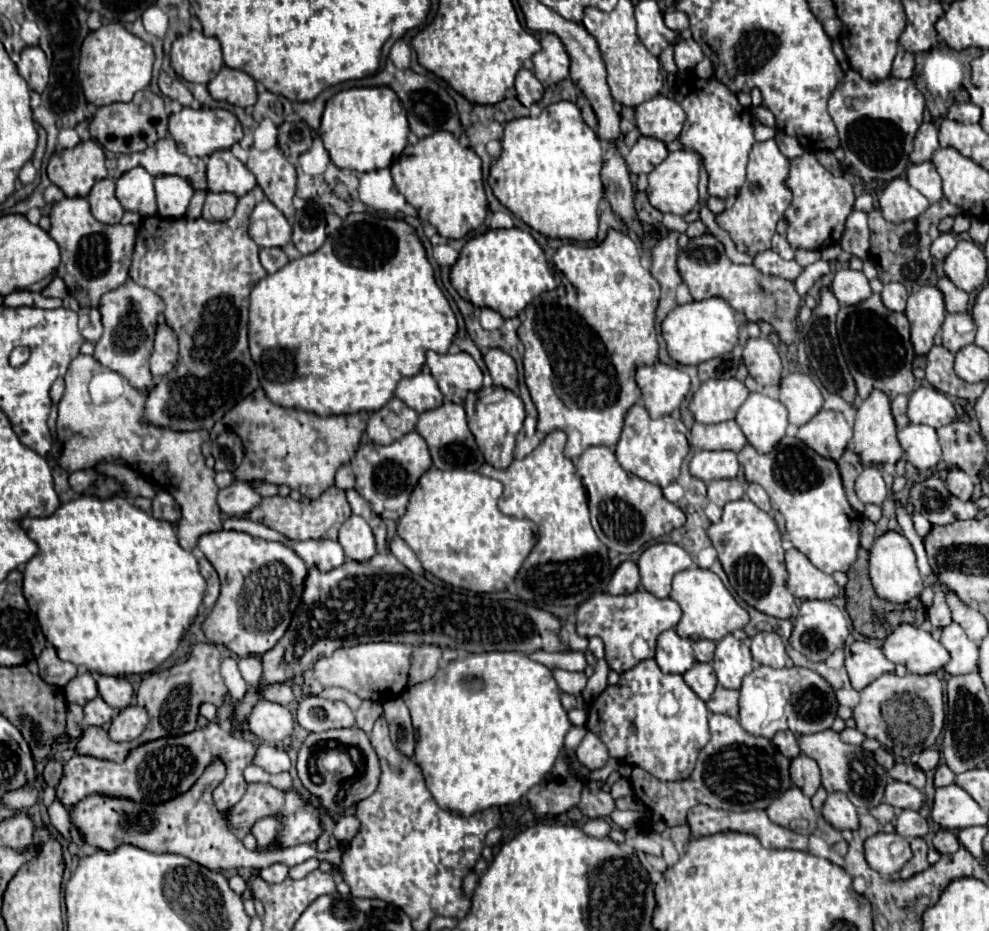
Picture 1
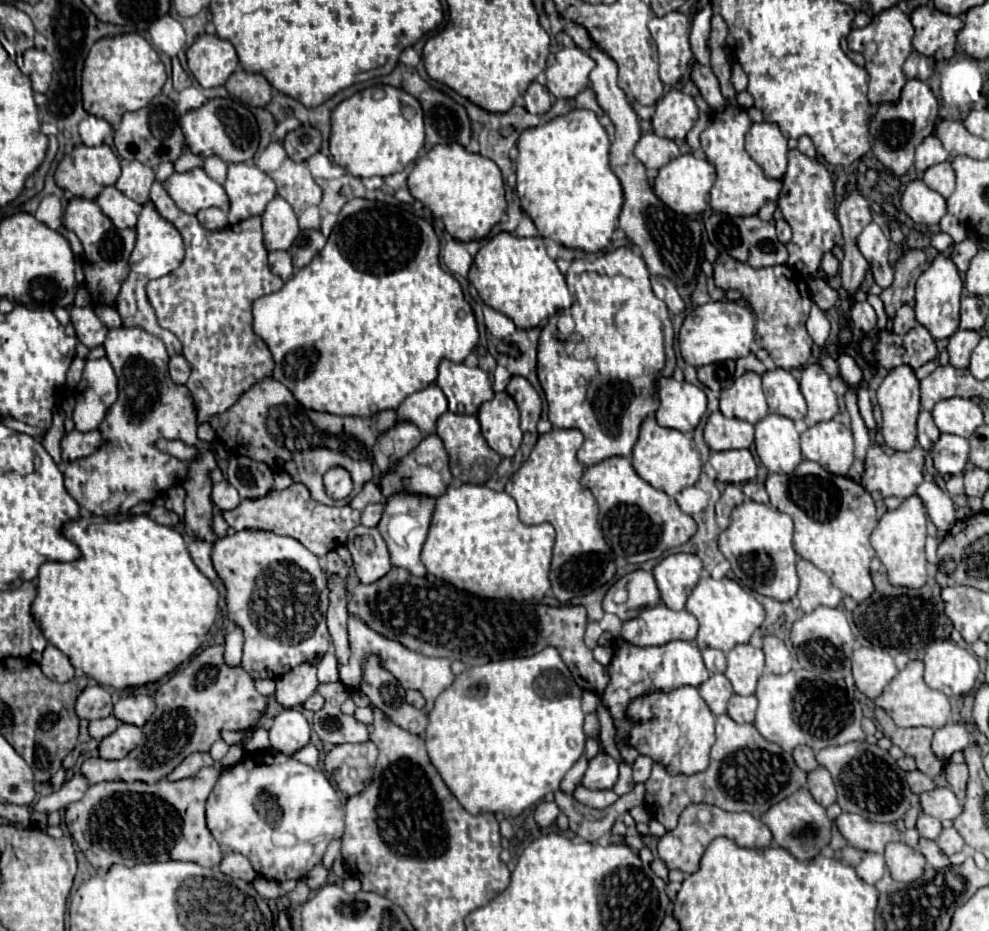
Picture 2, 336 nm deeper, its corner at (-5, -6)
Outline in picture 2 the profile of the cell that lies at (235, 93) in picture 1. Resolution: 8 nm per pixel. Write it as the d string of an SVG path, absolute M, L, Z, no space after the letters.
M235 70L225 82L229 94L237 96L249 106L267 106L271 100L271 86L261 74L249 74L245 70Z

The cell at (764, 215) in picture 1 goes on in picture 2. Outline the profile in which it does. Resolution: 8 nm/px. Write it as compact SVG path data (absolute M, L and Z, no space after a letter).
M773 122L751 124L745 134L745 150L765 170L769 178L783 178L787 170L787 138Z

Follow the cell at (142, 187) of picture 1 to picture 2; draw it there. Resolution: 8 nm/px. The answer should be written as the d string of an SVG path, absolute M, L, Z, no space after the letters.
M125 162L123 172L117 180L117 190L121 190L131 200L145 204L149 202L149 188L155 182L155 172L141 162Z

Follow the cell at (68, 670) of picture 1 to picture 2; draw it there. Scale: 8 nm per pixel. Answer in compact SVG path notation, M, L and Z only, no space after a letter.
M47 644L45 652L43 652L43 660L41 660L41 670L47 678L57 680L57 682L69 682L73 678L73 666L69 662L69 658L57 650L53 644Z

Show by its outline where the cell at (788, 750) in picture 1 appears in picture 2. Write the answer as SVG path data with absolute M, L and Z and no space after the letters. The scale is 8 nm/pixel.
M797 746L795 750L793 750L793 758L795 758L795 762L797 762L797 766L801 768L801 770L805 770L805 772L811 772L811 770L815 770L819 764L815 762L815 752L809 748L809 746Z

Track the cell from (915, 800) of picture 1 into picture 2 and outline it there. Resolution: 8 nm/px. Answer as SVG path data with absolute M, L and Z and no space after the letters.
M935 788L931 792L921 794L921 806L925 814L935 816L939 820L945 820L945 818L953 820L963 810L963 804L957 800L951 788Z

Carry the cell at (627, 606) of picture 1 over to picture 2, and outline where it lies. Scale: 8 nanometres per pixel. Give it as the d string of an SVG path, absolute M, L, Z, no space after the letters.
M665 604L645 608L637 618L623 622L621 638L635 646L661 646L671 640L691 642L697 636L699 622L687 610L675 612Z

